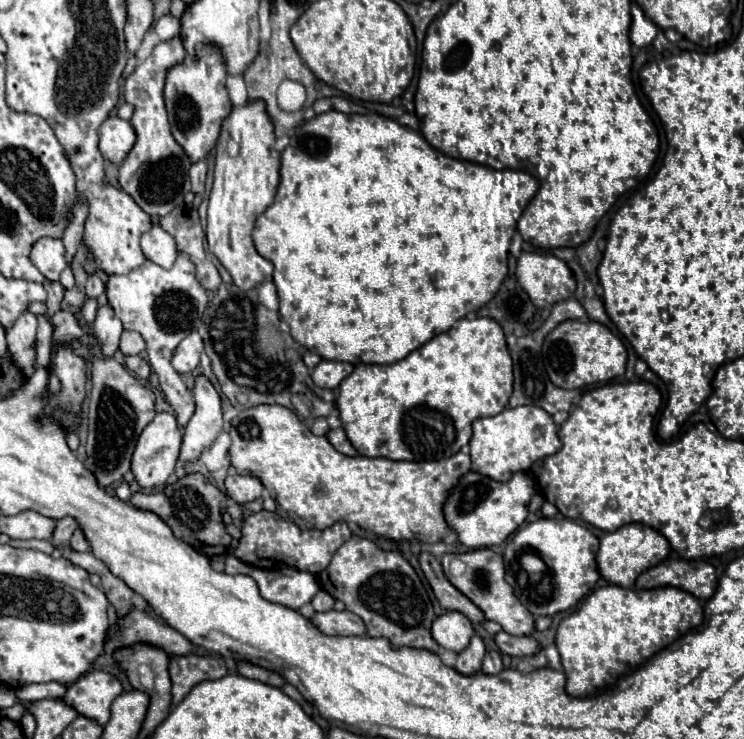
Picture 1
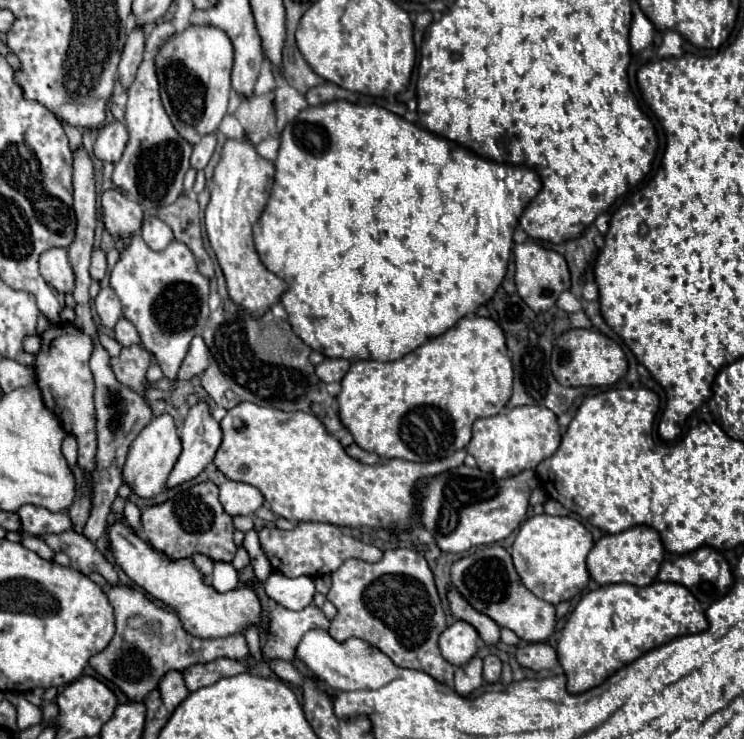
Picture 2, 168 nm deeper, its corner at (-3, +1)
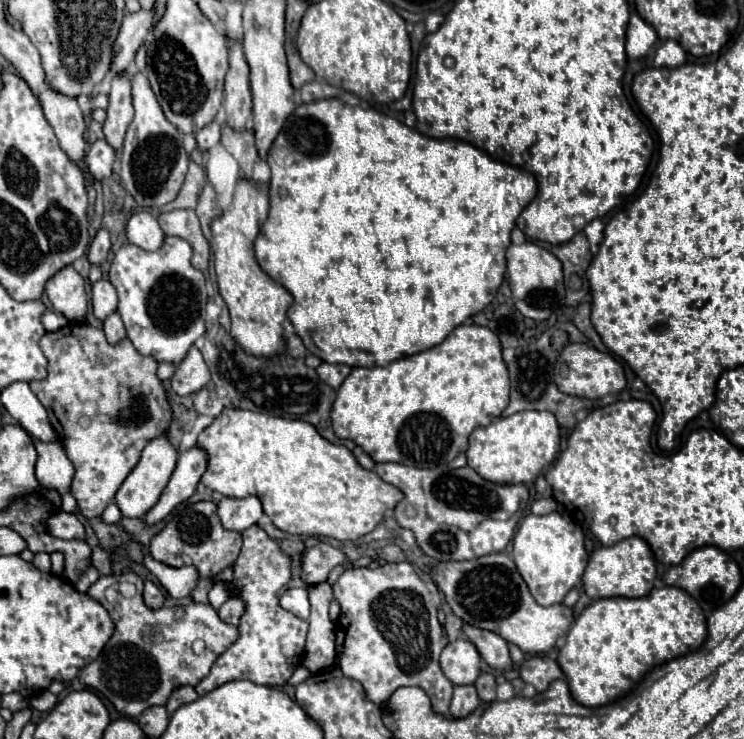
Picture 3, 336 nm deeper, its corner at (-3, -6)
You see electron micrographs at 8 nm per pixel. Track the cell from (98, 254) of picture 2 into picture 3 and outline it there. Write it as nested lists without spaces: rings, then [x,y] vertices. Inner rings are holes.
[[[99,230],[97,236],[93,238],[91,246],[89,246],[89,262],[91,264],[103,264],[107,260],[107,254],[109,254],[109,248],[111,248],[111,242],[109,242],[109,232],[107,230]]]

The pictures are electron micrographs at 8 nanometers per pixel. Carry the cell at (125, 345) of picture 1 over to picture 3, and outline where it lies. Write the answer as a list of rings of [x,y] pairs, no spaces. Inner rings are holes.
[[[111,314],[111,318],[107,318],[103,322],[103,332],[107,336],[107,342],[111,342],[111,344],[117,344],[127,338],[127,332],[125,332],[125,326],[123,326],[119,314]]]

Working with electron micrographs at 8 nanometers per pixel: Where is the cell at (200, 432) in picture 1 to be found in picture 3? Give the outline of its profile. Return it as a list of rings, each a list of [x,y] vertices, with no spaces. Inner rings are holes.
[[[193,446],[185,452],[181,452],[177,466],[173,470],[173,476],[171,476],[169,484],[165,486],[159,502],[145,514],[143,520],[147,524],[161,522],[177,504],[181,504],[195,492],[205,470],[207,470],[207,452],[203,448]]]

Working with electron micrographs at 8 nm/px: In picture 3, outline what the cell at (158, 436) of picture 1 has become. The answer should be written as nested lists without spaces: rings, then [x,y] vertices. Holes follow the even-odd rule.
[[[159,436],[159,438],[151,440],[151,442],[147,442],[147,446],[141,452],[141,458],[139,458],[137,466],[123,480],[123,484],[121,484],[121,488],[117,490],[117,496],[115,496],[115,502],[117,502],[119,510],[123,512],[123,516],[127,516],[127,518],[141,518],[155,506],[155,502],[159,500],[163,488],[167,486],[167,482],[169,482],[169,478],[171,478],[171,474],[175,470],[177,456],[179,454],[171,446],[167,436]]]

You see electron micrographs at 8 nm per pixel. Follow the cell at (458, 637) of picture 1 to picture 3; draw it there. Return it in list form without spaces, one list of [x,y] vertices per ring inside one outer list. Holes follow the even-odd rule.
[[[467,638],[449,642],[441,652],[441,670],[453,684],[473,684],[479,676],[481,656]]]

